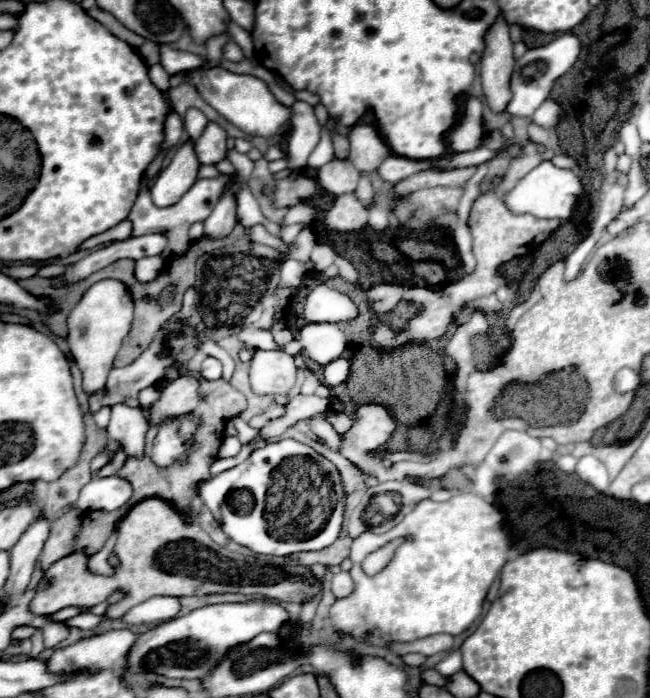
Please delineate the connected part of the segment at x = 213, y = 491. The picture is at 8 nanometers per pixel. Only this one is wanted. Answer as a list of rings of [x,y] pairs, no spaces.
[[[291,438],[267,442],[263,448],[255,450],[239,466],[207,482],[201,482],[197,486],[197,494],[205,502],[205,506],[209,506],[209,510],[221,524],[223,532],[233,542],[247,546],[257,554],[289,556],[295,552],[323,550],[337,540],[343,524],[343,514],[345,514],[345,500],[343,496],[339,496],[339,492],[335,492],[331,484],[331,476],[327,474],[327,462],[329,460],[323,458],[319,452]]]

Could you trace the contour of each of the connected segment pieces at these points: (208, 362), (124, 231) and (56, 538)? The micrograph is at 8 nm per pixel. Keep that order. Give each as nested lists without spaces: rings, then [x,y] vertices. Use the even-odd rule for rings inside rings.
[[[207,356],[203,362],[201,362],[201,376],[205,380],[217,380],[221,378],[221,362],[213,356]]]
[[[123,220],[123,222],[119,222],[117,226],[113,226],[111,230],[103,232],[103,234],[99,234],[99,236],[89,238],[87,242],[83,242],[81,248],[95,248],[95,246],[105,244],[105,242],[123,242],[123,240],[129,240],[129,238],[131,238],[131,232],[133,232],[131,220]]]
[[[71,508],[65,514],[61,514],[57,520],[53,520],[49,538],[45,540],[45,546],[39,558],[43,570],[47,570],[53,562],[65,558],[71,552],[79,526],[81,526],[81,512],[77,508]]]

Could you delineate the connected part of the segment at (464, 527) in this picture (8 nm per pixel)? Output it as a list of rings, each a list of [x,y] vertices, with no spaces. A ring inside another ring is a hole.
[[[459,492],[447,502],[433,502],[433,500],[421,500],[395,528],[391,528],[385,534],[373,534],[363,532],[359,538],[353,540],[351,546],[351,560],[353,568],[349,570],[353,578],[353,592],[345,598],[337,598],[331,606],[331,622],[333,626],[353,636],[355,640],[365,640],[371,646],[389,646],[395,642],[415,642],[419,638],[431,636],[431,634],[461,634],[465,632],[483,612],[483,600],[487,596],[489,586],[501,572],[503,564],[507,562],[507,550],[509,550],[509,538],[503,528],[503,514],[489,502],[485,502],[481,496],[473,492]],[[411,534],[413,540],[397,546],[391,562],[375,576],[367,576],[361,570],[361,562],[367,554],[375,552],[377,548],[385,546],[387,542]]]

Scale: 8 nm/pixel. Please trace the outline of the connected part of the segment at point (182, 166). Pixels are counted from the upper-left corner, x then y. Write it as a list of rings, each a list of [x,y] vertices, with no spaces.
[[[187,142],[177,150],[169,166],[163,168],[161,174],[155,178],[151,186],[153,204],[159,208],[177,204],[181,196],[195,184],[197,168],[199,168],[199,162],[193,152],[193,142]]]

